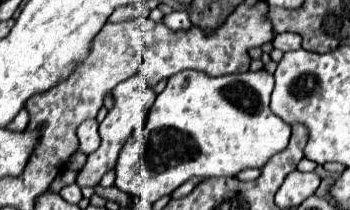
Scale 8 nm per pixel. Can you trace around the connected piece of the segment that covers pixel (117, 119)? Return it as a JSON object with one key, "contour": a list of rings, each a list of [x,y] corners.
{"contour":[[[133,75],[133,77],[125,79],[125,81],[121,81],[121,83],[113,89],[113,109],[107,113],[105,121],[99,125],[101,145],[99,145],[97,151],[93,151],[93,153],[87,157],[85,167],[77,173],[77,181],[79,181],[81,187],[85,187],[85,185],[95,187],[95,185],[101,181],[101,177],[103,177],[111,167],[115,167],[115,161],[117,161],[117,155],[119,155],[123,143],[125,143],[127,137],[133,133],[133,129],[145,121],[145,117],[147,117],[153,101],[155,101],[155,97],[157,97],[155,87],[149,85],[147,79],[141,77],[141,75]]]}

